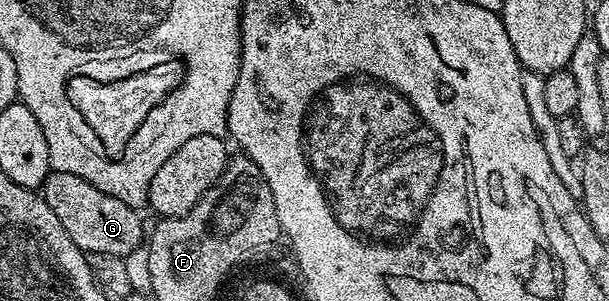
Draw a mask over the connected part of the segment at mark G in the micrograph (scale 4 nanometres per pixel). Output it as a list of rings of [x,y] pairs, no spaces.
[[[51,170],[41,186],[40,194],[44,202],[48,202],[48,210],[60,218],[60,226],[64,226],[68,238],[72,238],[81,252],[125,258],[143,243],[144,228],[142,232],[139,209],[133,204],[120,202],[120,198],[104,194],[104,190],[96,190],[92,182],[84,182],[84,178],[76,174]]]

